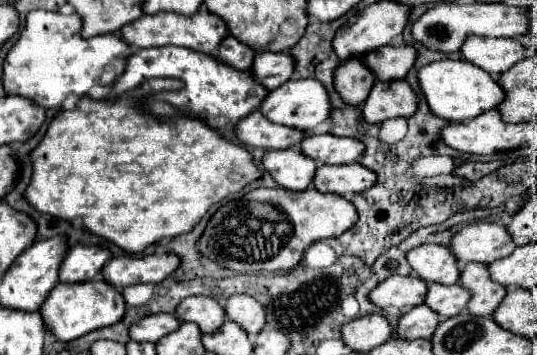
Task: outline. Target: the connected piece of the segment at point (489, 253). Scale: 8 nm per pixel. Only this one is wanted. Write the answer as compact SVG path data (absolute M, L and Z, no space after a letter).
M475 222L457 232L451 240L451 250L461 262L483 262L505 258L515 250L515 242L503 224Z

